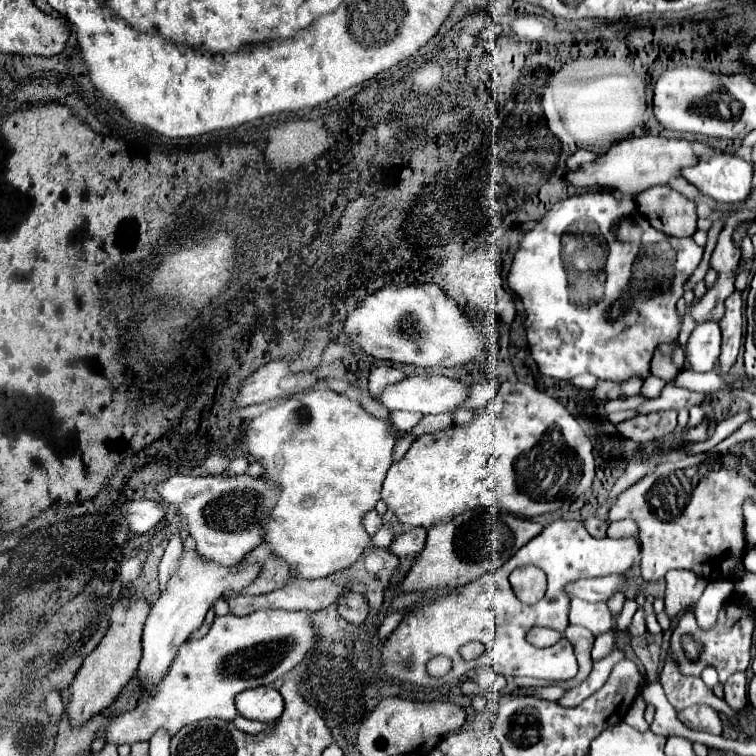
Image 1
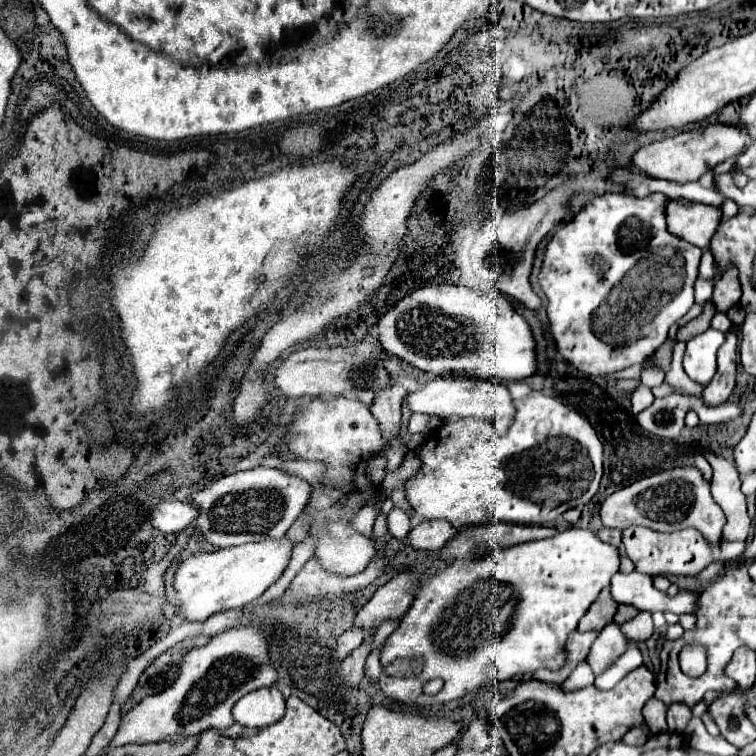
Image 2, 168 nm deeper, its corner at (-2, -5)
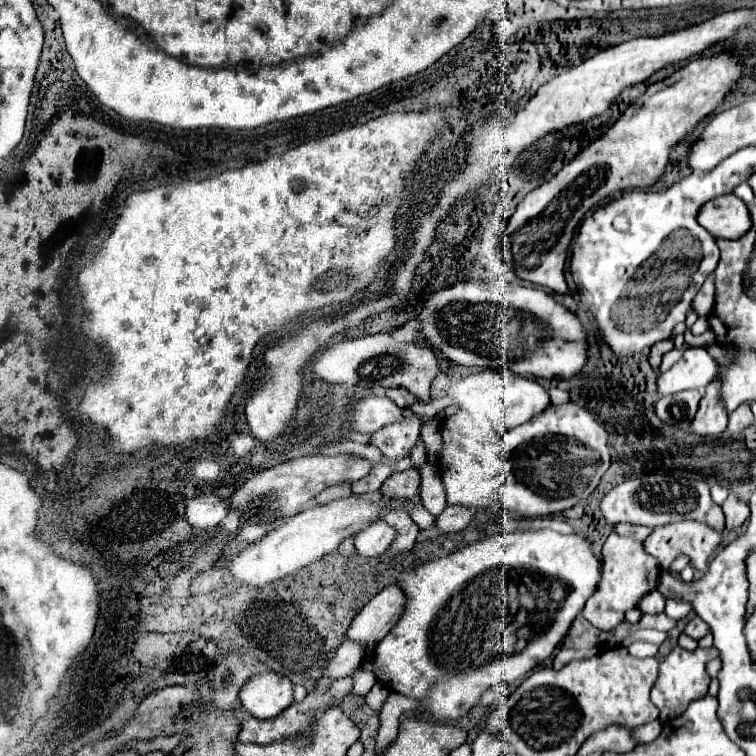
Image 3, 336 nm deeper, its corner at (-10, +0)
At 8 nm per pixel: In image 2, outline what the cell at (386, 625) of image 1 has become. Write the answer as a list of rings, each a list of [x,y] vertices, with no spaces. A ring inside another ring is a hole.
[[[378,647],[376,651],[372,651],[372,653],[368,655],[368,661],[366,661],[366,677],[368,677],[368,679],[378,681],[380,673],[384,671],[384,667],[380,665],[380,653],[382,653],[382,647]]]

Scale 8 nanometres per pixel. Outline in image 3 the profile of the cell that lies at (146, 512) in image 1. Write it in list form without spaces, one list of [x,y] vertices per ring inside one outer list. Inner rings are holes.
[[[214,494],[186,500],[186,522],[194,528],[216,528],[228,512],[230,506],[226,504],[226,500]]]

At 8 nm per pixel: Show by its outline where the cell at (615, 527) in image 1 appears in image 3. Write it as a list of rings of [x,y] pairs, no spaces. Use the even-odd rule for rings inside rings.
[[[678,522],[654,528],[654,532],[646,538],[644,546],[648,554],[658,558],[662,570],[666,570],[678,554],[688,554],[690,564],[706,574],[710,554],[720,544],[722,536],[700,522]]]

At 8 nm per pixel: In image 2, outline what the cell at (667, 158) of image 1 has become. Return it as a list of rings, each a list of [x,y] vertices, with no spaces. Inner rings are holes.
[[[706,125],[700,129],[678,133],[676,137],[666,137],[666,139],[660,139],[660,141],[640,147],[632,155],[632,167],[652,179],[664,179],[664,181],[672,181],[672,183],[688,183],[688,181],[696,181],[706,171],[712,171],[718,163],[726,161],[728,157],[740,155],[744,143],[746,143],[746,135],[738,127]]]

